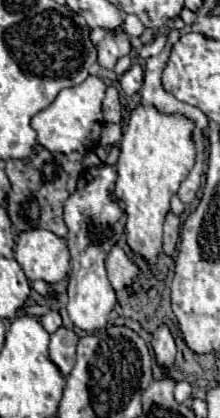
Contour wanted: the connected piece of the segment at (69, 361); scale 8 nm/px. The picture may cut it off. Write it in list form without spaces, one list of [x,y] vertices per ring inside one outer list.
[[[60,327],[50,335],[50,359],[58,365],[60,373],[66,377],[76,363],[78,335],[72,329]]]

